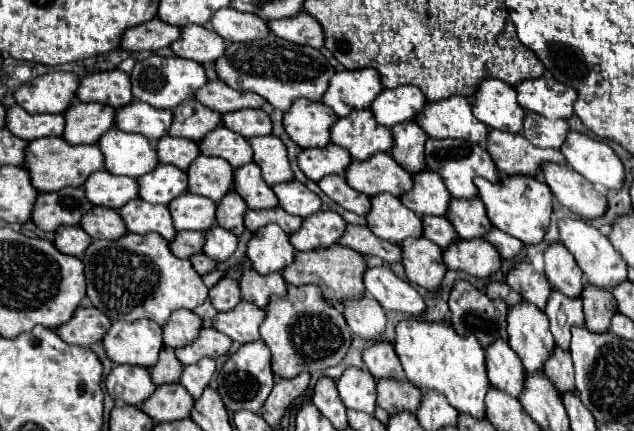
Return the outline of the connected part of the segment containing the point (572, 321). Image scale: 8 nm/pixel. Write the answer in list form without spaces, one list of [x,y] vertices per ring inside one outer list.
[[[552,291],[552,297],[546,305],[546,315],[550,319],[550,331],[556,339],[556,345],[568,351],[572,327],[586,325],[582,301],[572,301],[570,297],[564,297],[560,291]]]

